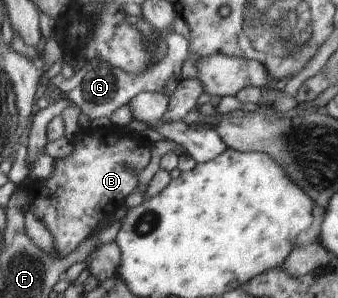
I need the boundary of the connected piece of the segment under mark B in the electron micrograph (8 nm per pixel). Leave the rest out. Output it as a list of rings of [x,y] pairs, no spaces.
[[[112,125],[99,129],[81,129],[74,145],[74,152],[65,158],[55,160],[52,176],[46,180],[33,181],[25,184],[27,202],[23,205],[23,213],[32,214],[45,227],[47,235],[54,240],[54,250],[60,257],[70,255],[107,216],[125,205],[127,196],[138,186],[134,170],[142,170],[151,158],[150,143],[146,142],[140,134],[126,134],[122,128],[126,126]]]

